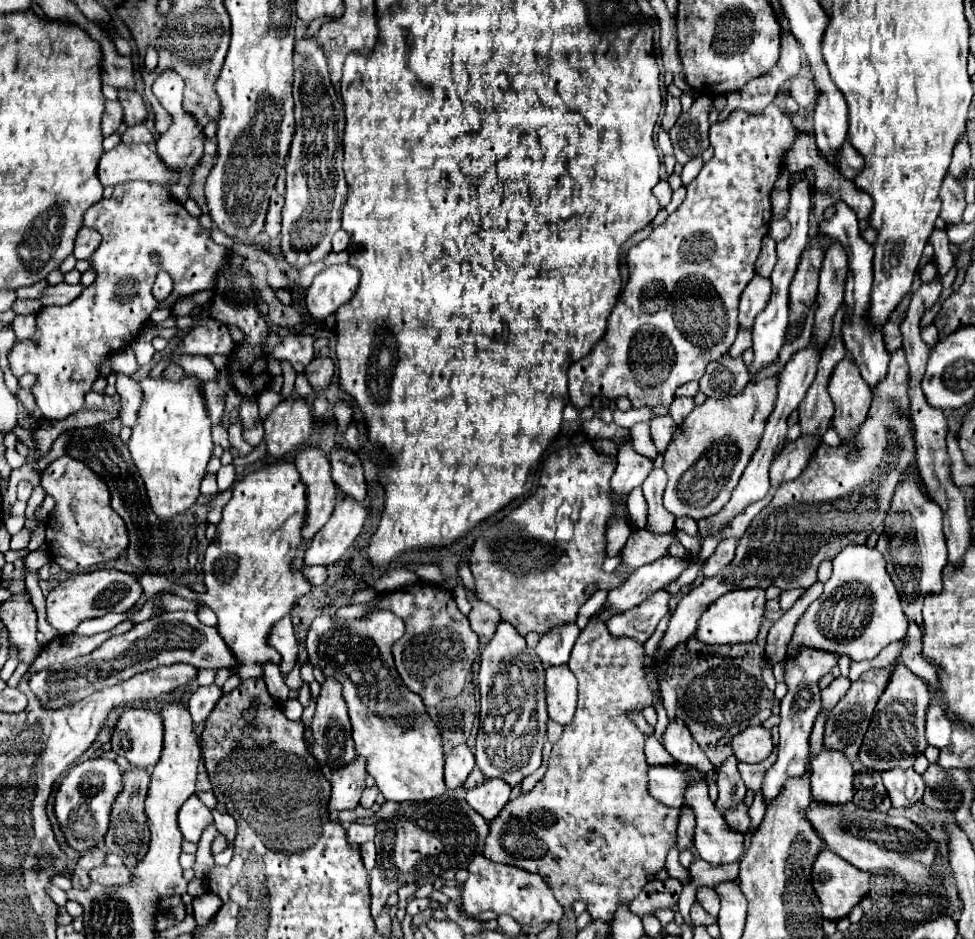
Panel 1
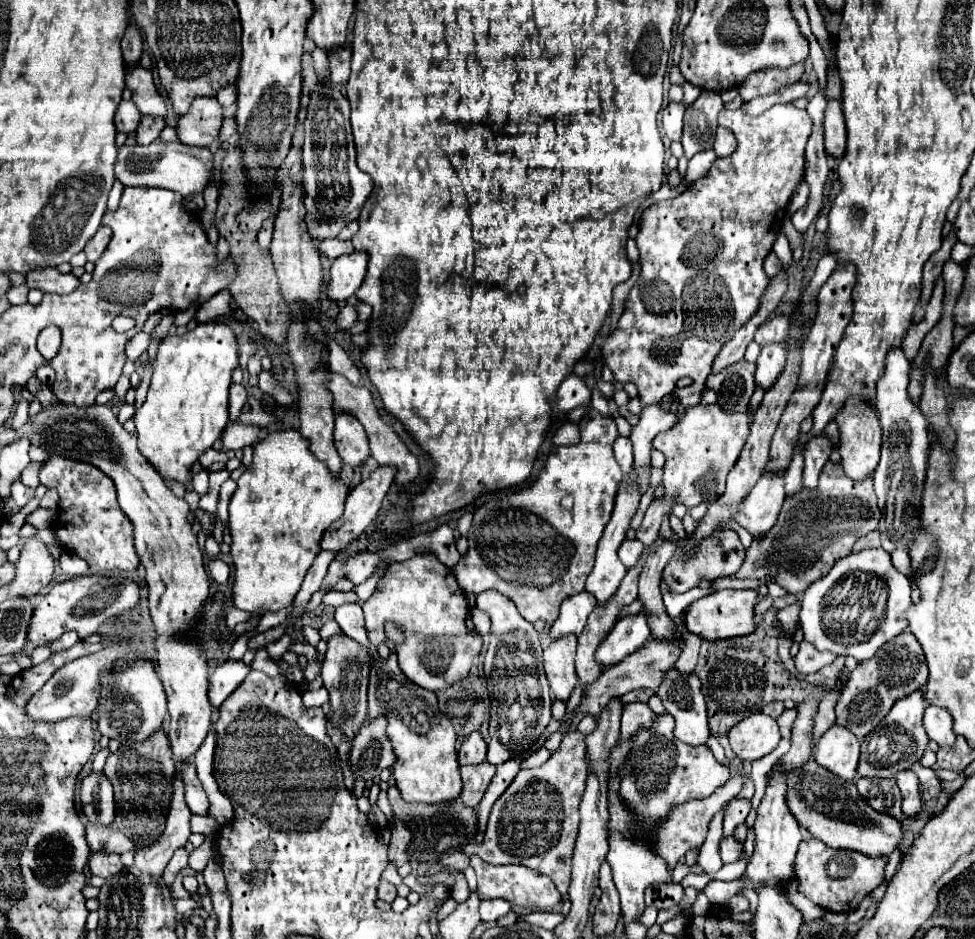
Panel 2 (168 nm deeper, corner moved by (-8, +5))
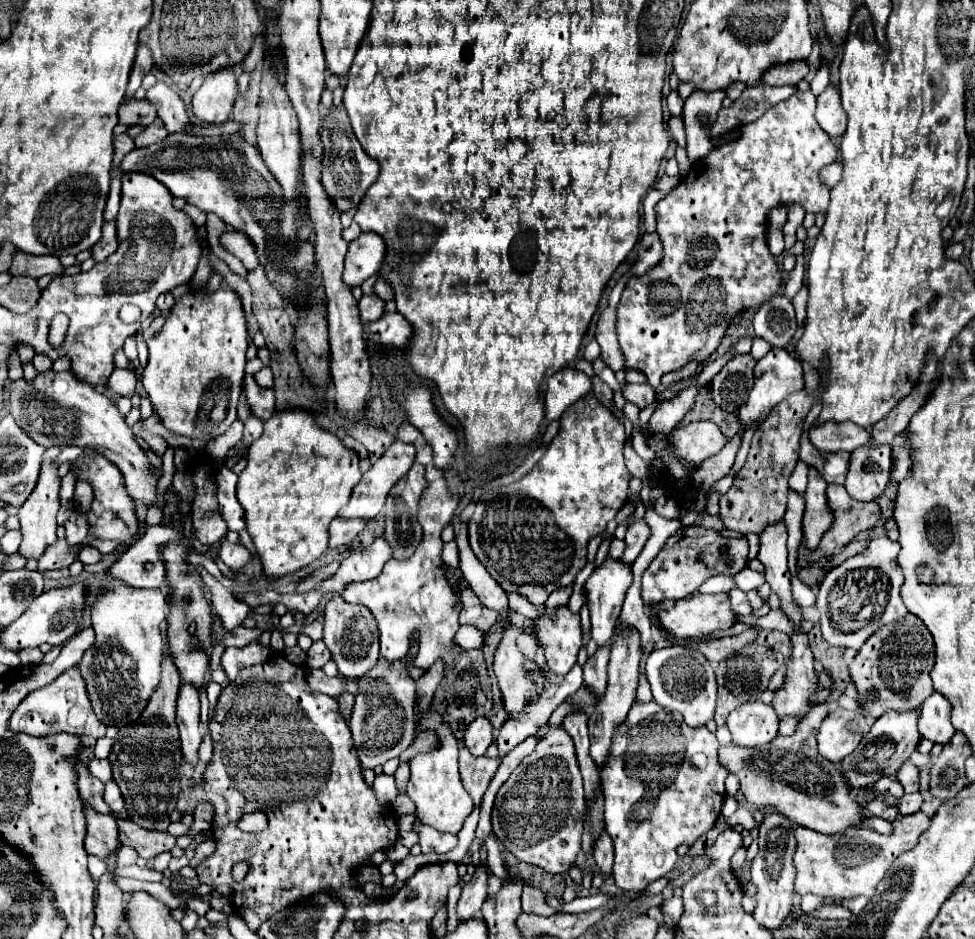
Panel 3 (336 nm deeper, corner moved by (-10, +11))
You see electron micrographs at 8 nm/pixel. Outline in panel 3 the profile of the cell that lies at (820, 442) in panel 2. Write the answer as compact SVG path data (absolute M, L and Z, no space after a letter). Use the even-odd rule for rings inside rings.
M810 467L808 473L808 489L806 489L806 511L804 511L804 521L802 521L802 531L804 531L804 545L808 551L816 551L820 545L820 539L824 533L832 527L834 515L832 509L826 501L826 487L828 483L822 479L822 475Z

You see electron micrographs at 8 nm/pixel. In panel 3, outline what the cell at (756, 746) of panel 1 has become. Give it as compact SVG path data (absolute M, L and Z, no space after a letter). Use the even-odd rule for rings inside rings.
M754 701L730 711L726 727L730 729L736 745L764 747L778 735L778 717L772 705Z

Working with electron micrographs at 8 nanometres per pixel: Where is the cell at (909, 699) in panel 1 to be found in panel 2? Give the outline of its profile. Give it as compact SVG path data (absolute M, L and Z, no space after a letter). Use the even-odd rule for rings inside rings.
M912 691L910 695L904 695L894 703L886 719L872 731L872 735L866 735L866 739L860 741L862 755L858 765L858 777L894 777L896 773L910 769L916 761L920 761L922 753L928 747L928 735L922 727L922 715L924 715L924 691Z

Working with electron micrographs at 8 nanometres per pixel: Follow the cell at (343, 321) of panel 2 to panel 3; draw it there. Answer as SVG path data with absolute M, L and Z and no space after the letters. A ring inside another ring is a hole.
M364 295L358 307L360 307L360 319L366 323L366 321L378 321L384 313L386 303L378 295Z

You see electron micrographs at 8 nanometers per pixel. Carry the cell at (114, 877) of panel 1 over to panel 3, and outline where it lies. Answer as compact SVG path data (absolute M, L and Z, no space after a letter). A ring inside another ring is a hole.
M84 805L84 815L86 815L84 847L88 853L106 859L120 845L116 819L112 815L102 815L88 805Z

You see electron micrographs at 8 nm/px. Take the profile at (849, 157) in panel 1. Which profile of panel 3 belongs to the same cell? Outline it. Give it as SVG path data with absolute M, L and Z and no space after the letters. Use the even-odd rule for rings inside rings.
M826 87L822 95L818 95L816 101L816 121L822 125L822 129L834 139L844 135L846 129L846 113L840 105L840 93L832 87Z

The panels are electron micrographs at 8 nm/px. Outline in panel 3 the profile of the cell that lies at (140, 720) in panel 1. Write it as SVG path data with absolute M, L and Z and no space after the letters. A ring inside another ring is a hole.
M106 577L98 587L96 603L92 605L96 641L84 651L82 661L76 667L84 677L94 713L102 723L132 723L148 705L160 679L164 647L160 623L164 623L164 613L168 613L166 595L158 587L132 587L116 577Z

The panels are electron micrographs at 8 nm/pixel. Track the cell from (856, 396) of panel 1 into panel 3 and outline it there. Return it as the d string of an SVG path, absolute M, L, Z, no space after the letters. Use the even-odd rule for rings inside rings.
M864 445L852 451L850 471L846 477L846 491L856 501L874 501L884 495L892 473L892 449L882 445L878 449Z

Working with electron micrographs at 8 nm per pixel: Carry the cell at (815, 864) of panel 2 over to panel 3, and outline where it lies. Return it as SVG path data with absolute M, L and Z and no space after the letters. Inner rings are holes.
M922 811L900 817L892 823L892 833L882 835L866 825L856 825L856 829L846 829L844 833L836 833L834 837L826 837L812 829L804 829L794 825L796 833L796 853L794 853L794 867L796 867L796 893L818 895L818 897L832 897L832 899L852 899L858 895L872 897L876 885L894 863L894 859L912 849L922 831L930 825L930 817Z

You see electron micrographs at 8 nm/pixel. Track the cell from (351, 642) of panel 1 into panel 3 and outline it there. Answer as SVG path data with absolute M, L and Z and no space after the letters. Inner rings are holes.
M428 711L416 725L424 727L424 729L436 729L440 739L442 739L442 747L438 751L420 753L414 759L410 759L412 775L410 775L410 781L408 781L408 787L406 787L408 797L416 803L416 817L424 825L430 825L430 827L438 829L440 833L454 833L456 835L462 829L464 819L474 809L472 797L462 787L462 781L460 781L460 775L458 775L458 745L456 745L456 737L452 735L448 723L436 711Z

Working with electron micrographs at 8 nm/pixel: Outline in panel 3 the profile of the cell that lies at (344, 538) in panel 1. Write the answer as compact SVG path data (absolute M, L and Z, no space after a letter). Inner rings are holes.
M394 441L384 455L362 475L360 483L354 487L350 503L340 511L342 517L376 517L378 511L384 507L384 501L392 489L392 485L396 485L396 481L400 481L400 477L404 477L404 473L408 473L408 469L414 465L414 455L416 449L412 443L402 443L402 441Z

